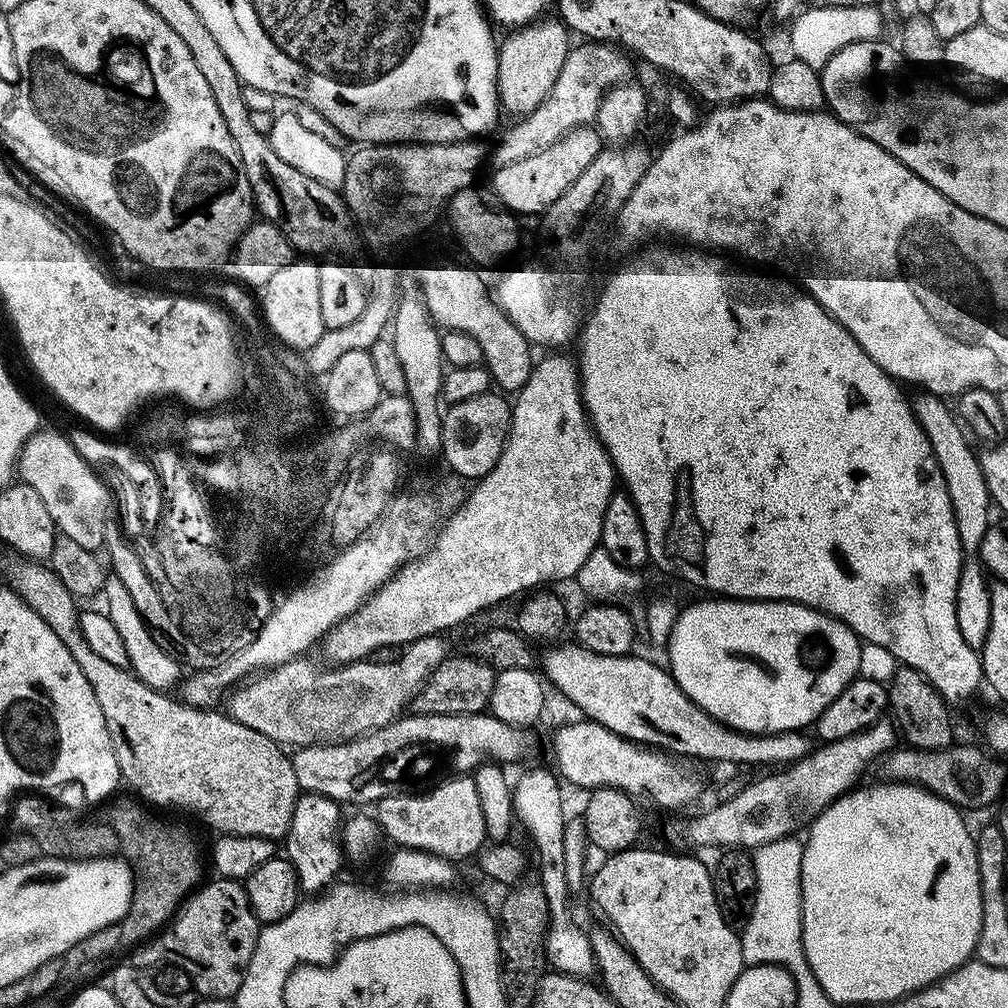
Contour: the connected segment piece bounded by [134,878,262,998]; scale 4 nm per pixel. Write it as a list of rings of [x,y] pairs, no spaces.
[[[212,878],[212,881],[201,883],[180,905],[179,911],[170,923],[155,938],[149,939],[143,946],[135,949],[135,963],[140,966],[153,966],[159,960],[168,964],[177,964],[192,979],[191,987],[204,998],[232,998],[240,990],[244,981],[244,971],[248,969],[254,946],[260,937],[262,925],[252,913],[248,901],[248,891],[239,880]]]

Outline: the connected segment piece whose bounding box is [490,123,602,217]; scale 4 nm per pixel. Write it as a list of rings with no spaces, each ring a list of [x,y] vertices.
[[[591,123],[584,124],[570,130],[538,154],[530,154],[521,160],[501,164],[491,173],[490,190],[504,203],[509,212],[521,217],[535,217],[545,212],[554,202],[554,198],[562,195],[562,190],[566,190],[566,186],[570,186],[570,182],[574,182],[574,178],[578,178],[578,174],[582,174],[582,170],[586,170],[586,166],[590,166],[594,158],[598,158],[601,147],[602,137],[599,128]]]

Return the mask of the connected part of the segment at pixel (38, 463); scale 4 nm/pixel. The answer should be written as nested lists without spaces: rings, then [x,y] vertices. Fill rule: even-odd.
[[[46,428],[37,430],[23,446],[17,460],[16,474],[21,483],[29,485],[37,491],[59,533],[68,536],[68,538],[76,541],[79,546],[83,546],[90,551],[96,552],[103,547],[104,526],[108,519],[108,508],[110,498],[112,500],[112,494],[103,479],[97,474],[97,471],[81,457],[67,435],[62,432],[60,434],[52,430],[46,430]]]

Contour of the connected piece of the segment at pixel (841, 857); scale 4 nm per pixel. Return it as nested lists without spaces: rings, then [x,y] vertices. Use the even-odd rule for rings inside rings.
[[[875,782],[869,788],[853,787],[844,795],[837,798],[830,807],[821,812],[815,820],[812,821],[807,829],[808,840],[803,841],[804,853],[802,854],[802,870],[800,871],[800,905],[802,906],[802,930],[801,937],[804,942],[804,957],[808,959],[808,965],[812,967],[814,978],[818,978],[818,982],[822,986],[822,990],[832,999],[833,1005],[840,1004],[880,1004],[887,1005],[889,1000],[898,1000],[902,996],[907,996],[909,992],[919,992],[928,984],[934,984],[942,979],[948,972],[961,968],[963,964],[967,964],[973,959],[976,943],[978,942],[978,934],[982,930],[982,890],[980,889],[980,875],[978,874],[978,858],[976,857],[976,842],[973,833],[968,833],[968,828],[964,825],[961,809],[955,804],[951,804],[949,800],[945,800],[943,796],[935,796],[933,792],[926,788],[921,788],[918,784],[906,784],[903,782]]]

